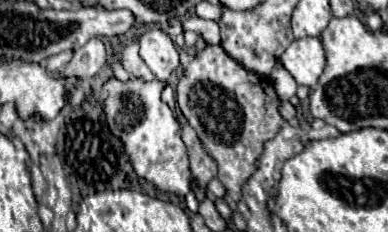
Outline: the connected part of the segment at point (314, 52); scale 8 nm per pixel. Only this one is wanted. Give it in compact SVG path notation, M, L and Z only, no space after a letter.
M318 37L294 39L282 53L280 63L298 85L314 87L324 71L324 47Z

